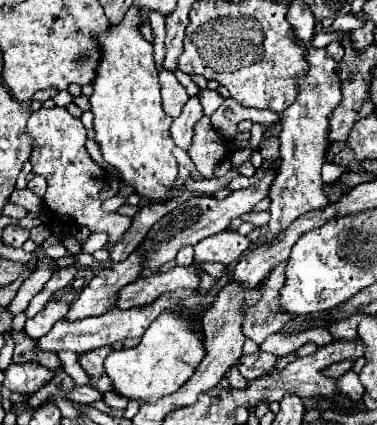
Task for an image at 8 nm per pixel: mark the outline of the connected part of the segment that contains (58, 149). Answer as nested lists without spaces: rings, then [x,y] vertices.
[[[40,108],[38,112],[32,112],[26,132],[30,136],[30,140],[34,140],[32,144],[32,154],[30,154],[30,162],[34,166],[34,174],[40,174],[48,180],[48,190],[44,194],[44,204],[46,208],[56,214],[56,218],[64,224],[74,222],[78,226],[88,226],[92,232],[106,232],[108,234],[108,242],[106,246],[114,246],[116,240],[120,240],[120,236],[124,236],[124,232],[128,232],[132,218],[130,216],[122,216],[122,214],[110,214],[102,210],[102,200],[100,200],[100,190],[106,182],[106,174],[104,170],[90,158],[88,150],[86,150],[86,128],[82,124],[80,118],[74,118],[68,114],[66,108]]]

